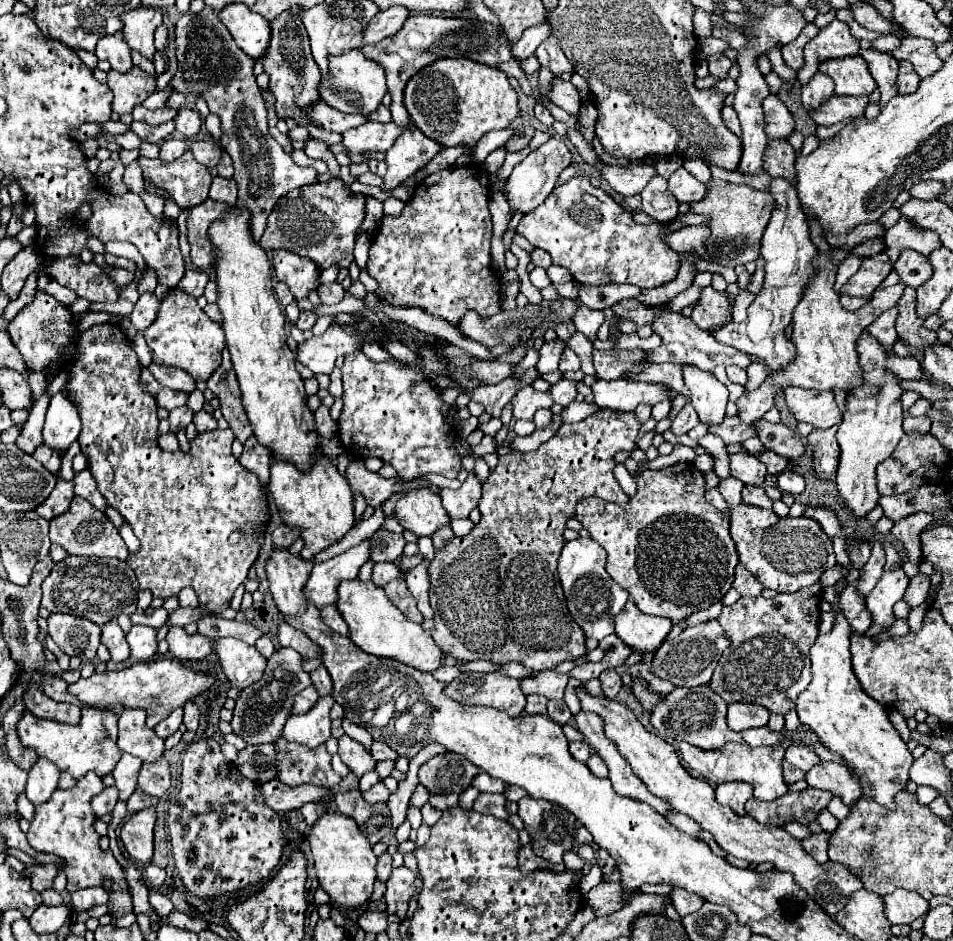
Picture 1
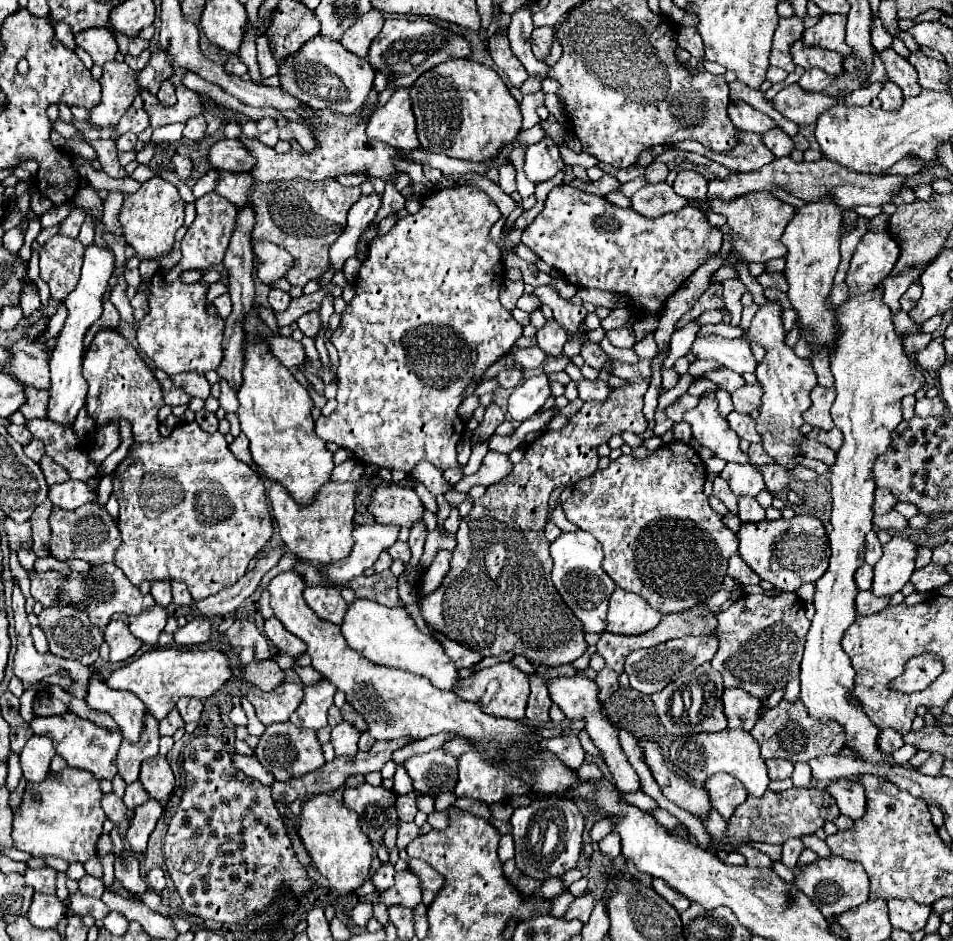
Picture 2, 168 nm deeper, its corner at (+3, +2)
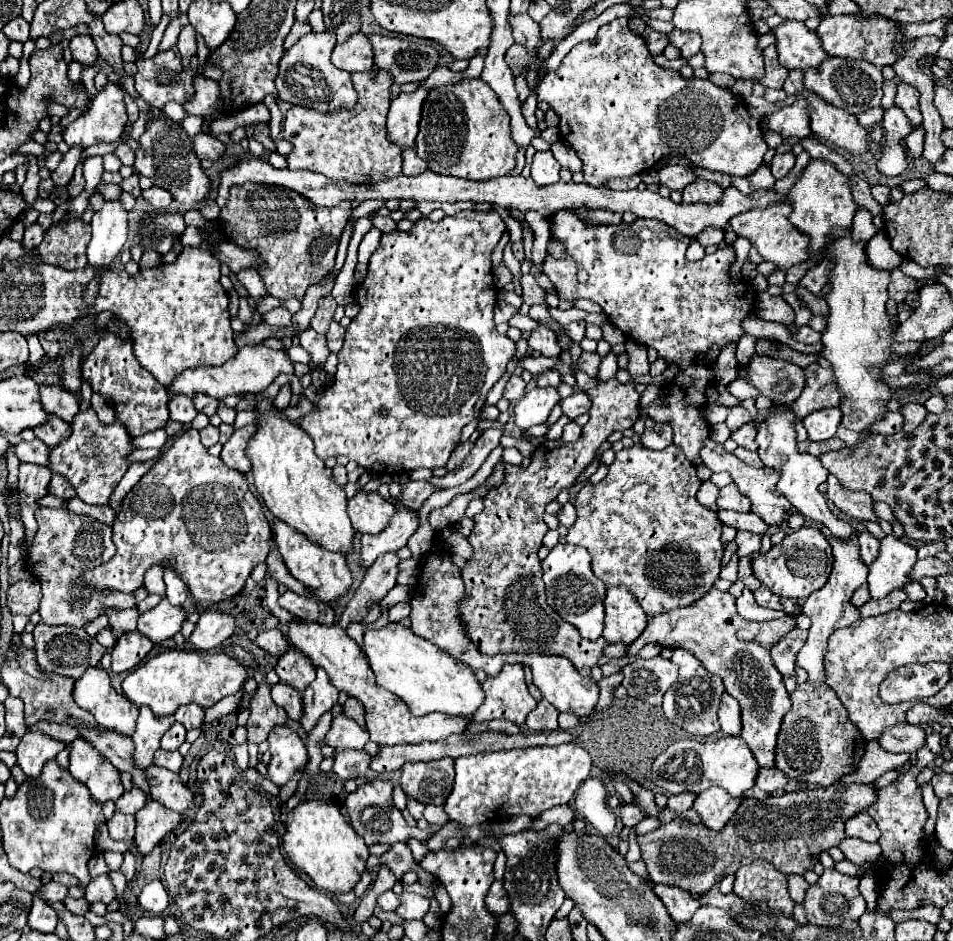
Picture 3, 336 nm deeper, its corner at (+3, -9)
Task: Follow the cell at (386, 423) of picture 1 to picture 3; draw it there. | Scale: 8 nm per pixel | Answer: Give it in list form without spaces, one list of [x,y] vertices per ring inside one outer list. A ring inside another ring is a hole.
[[[471,209],[471,211],[459,211],[451,217],[447,215],[439,223],[435,223],[431,219],[419,219],[411,231],[383,233],[379,249],[369,259],[367,277],[363,279],[363,283],[359,283],[359,287],[355,291],[355,299],[359,303],[359,313],[345,331],[345,343],[343,343],[343,349],[339,351],[335,383],[323,391],[323,397],[317,403],[317,409],[299,419],[301,429],[305,429],[311,435],[311,439],[315,443],[315,453],[321,459],[345,455],[345,457],[349,457],[349,461],[355,461],[373,473],[409,473],[409,471],[421,469],[421,467],[427,467],[429,471],[433,471],[437,467],[447,465],[449,455],[453,453],[453,449],[457,447],[457,441],[461,439],[461,429],[469,421],[479,417],[483,401],[487,397],[487,391],[503,377],[509,359],[515,355],[515,341],[511,341],[507,335],[499,335],[495,329],[495,323],[493,323],[497,289],[495,289],[493,273],[491,273],[491,255],[493,255],[493,249],[497,247],[501,235],[505,233],[505,229],[507,227],[505,227],[503,219],[495,211],[479,213],[479,211]]]

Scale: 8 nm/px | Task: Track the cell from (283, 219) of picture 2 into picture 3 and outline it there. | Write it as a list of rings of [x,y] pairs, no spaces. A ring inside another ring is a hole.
[[[241,185],[231,189],[227,205],[219,213],[225,239],[241,247],[251,247],[267,261],[267,271],[261,273],[269,295],[279,299],[303,297],[307,287],[317,283],[321,275],[335,265],[341,233],[353,211],[351,201],[341,201],[335,207],[309,205],[299,193],[285,191],[289,197],[279,199],[279,187],[269,185]]]

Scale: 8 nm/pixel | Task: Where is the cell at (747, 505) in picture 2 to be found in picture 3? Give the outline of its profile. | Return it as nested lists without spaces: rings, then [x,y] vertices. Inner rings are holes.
[[[737,531],[737,553],[739,557],[743,555],[753,555],[761,549],[761,535],[759,533],[751,533],[751,531]]]

